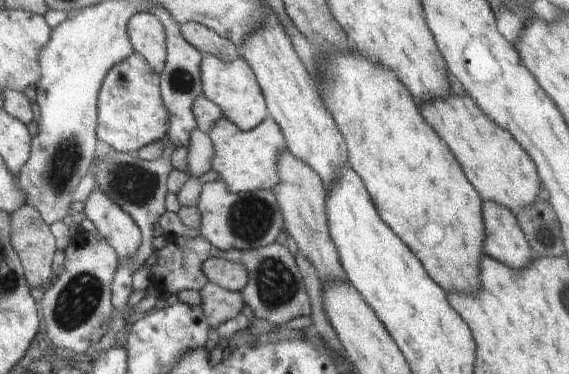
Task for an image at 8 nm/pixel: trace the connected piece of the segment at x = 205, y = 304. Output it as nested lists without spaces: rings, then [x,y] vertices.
[[[208,281],[201,290],[201,306],[212,328],[218,328],[222,322],[232,320],[242,310],[242,299],[238,292],[222,288]]]

